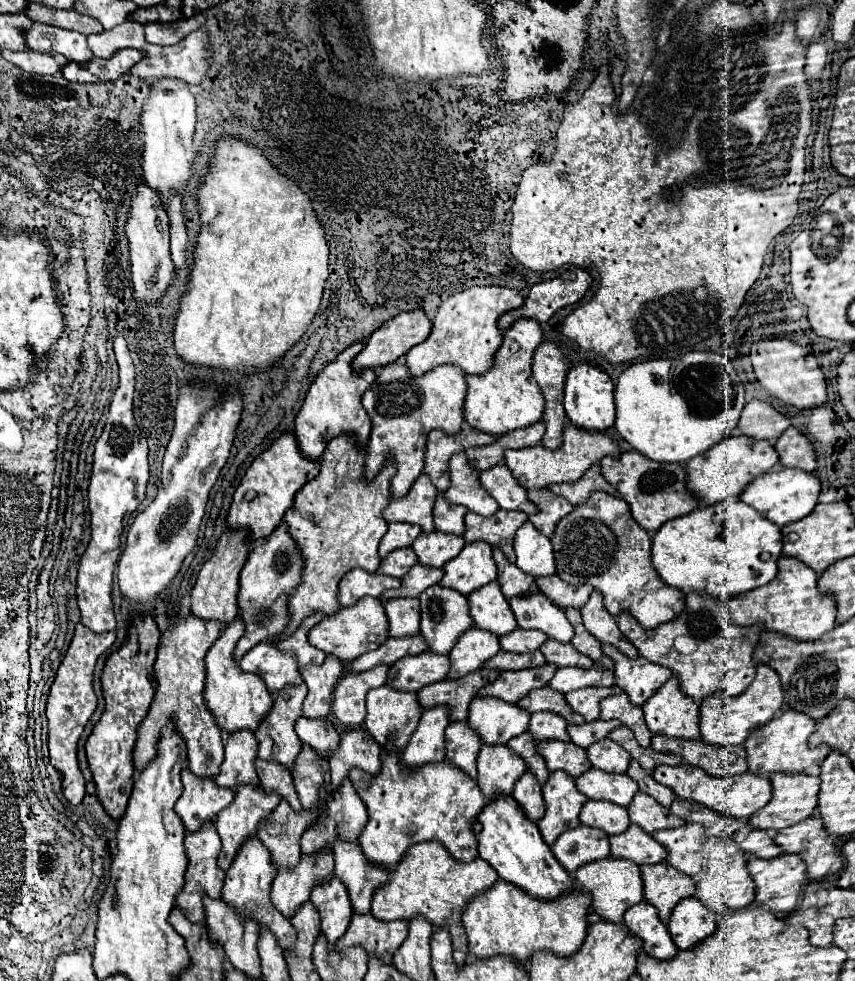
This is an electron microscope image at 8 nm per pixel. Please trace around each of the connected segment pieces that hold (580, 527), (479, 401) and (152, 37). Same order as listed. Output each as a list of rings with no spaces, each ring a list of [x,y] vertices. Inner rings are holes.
[[[606,492],[590,498],[556,524],[550,538],[556,556],[556,572],[572,586],[592,584],[604,596],[604,606],[612,616],[628,610],[644,628],[670,622],[684,610],[684,592],[662,582],[652,566],[650,534],[632,518],[630,506]]]
[[[534,318],[516,320],[506,332],[504,342],[494,354],[494,366],[484,374],[466,376],[468,394],[464,404],[466,422],[482,432],[500,436],[516,428],[526,428],[542,418],[544,398],[532,376],[532,354],[542,342],[542,328]]]
[[[196,14],[192,18],[182,18],[172,24],[148,24],[146,26],[146,40],[158,46],[170,46],[184,40],[190,32],[202,28],[206,22],[204,14]]]

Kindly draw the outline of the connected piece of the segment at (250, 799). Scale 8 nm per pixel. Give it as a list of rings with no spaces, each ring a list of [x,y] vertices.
[[[258,784],[258,786],[236,786],[236,796],[232,800],[230,806],[226,806],[226,810],[220,810],[218,816],[216,816],[216,830],[222,838],[222,850],[218,854],[218,866],[222,870],[228,870],[236,852],[240,850],[240,846],[252,836],[256,834],[256,828],[258,828],[258,822],[262,822],[262,818],[270,816],[270,812],[278,806],[280,802],[280,796],[276,792],[264,792],[264,788]]]

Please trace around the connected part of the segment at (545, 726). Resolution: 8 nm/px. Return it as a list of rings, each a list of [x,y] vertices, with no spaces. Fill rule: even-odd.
[[[536,712],[530,718],[528,730],[532,732],[536,742],[540,742],[540,740],[564,740],[566,742],[566,740],[570,740],[566,726],[568,726],[568,722],[554,712]]]

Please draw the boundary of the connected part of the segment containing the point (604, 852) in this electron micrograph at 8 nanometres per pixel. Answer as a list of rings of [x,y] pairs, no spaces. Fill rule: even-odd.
[[[578,824],[576,828],[560,834],[552,846],[552,852],[568,872],[574,872],[582,864],[610,856],[608,834],[600,828]]]

